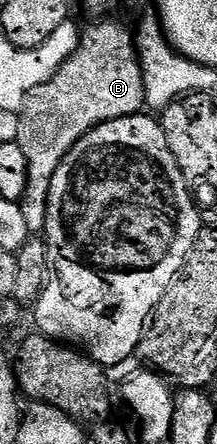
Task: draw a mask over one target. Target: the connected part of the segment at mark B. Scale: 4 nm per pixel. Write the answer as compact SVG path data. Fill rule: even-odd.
M98 19L87 29L80 33L80 44L76 52L66 60L48 79L48 83L40 83L26 97L20 112L18 113L18 139L17 148L22 148L22 157L26 160L26 186L22 189L20 204L24 211L24 219L28 219L28 227L32 231L38 231L46 224L46 208L48 207L48 191L52 187L52 175L60 167L64 155L72 151L72 147L88 131L95 129L97 125L108 123L112 119L121 117L133 117L143 112L146 103L144 91L144 75L142 65L138 61L136 52L136 37L126 25L121 25L115 19Z

